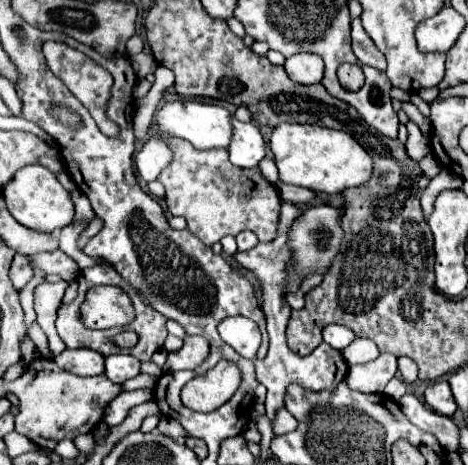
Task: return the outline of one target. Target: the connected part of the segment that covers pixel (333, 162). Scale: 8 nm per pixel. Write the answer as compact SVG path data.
M281 124L271 134L271 150L279 168L279 180L283 184L305 186L313 192L335 194L345 188L359 186L369 180L373 162L371 156L361 148L349 134L317 124Z

